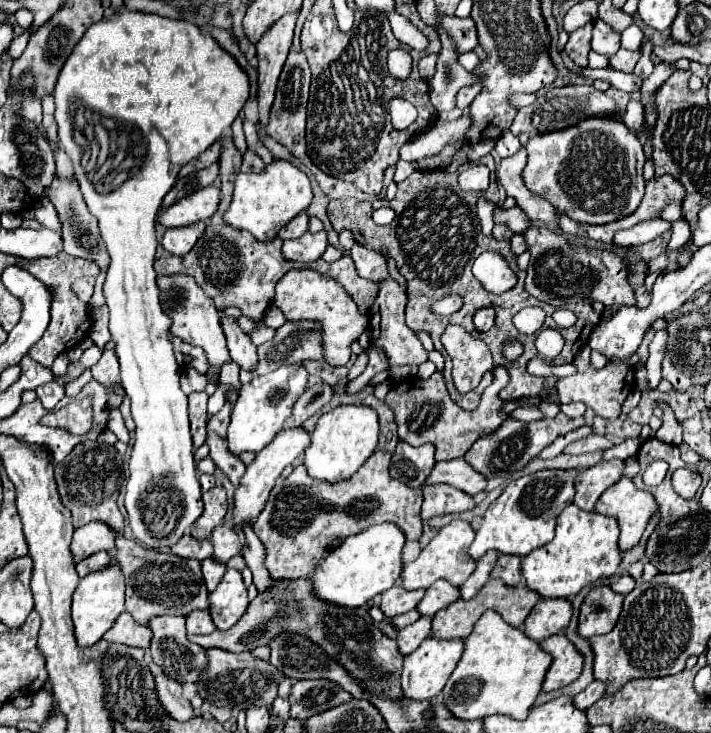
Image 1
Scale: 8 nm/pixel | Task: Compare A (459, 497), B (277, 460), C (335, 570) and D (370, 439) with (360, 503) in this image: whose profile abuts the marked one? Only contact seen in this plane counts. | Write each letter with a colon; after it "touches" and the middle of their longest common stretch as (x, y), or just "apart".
A: touches (421, 504)
B: touches (267, 500)
C: touches (358, 533)
D: touches (339, 480)

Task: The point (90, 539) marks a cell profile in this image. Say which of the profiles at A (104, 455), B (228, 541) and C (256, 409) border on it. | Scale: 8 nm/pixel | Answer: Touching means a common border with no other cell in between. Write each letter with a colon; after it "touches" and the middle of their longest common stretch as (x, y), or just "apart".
A: touches (99, 521)
B: apart
C: apart

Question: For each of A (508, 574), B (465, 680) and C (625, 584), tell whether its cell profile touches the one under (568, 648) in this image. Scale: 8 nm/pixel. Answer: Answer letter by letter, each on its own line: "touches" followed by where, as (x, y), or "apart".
A: apart
B: touches (549, 666)
C: apart

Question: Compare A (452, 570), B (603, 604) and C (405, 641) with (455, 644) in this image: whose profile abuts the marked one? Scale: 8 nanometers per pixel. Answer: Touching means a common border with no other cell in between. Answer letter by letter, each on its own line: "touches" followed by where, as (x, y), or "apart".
A: apart
B: apart
C: touches (418, 645)

